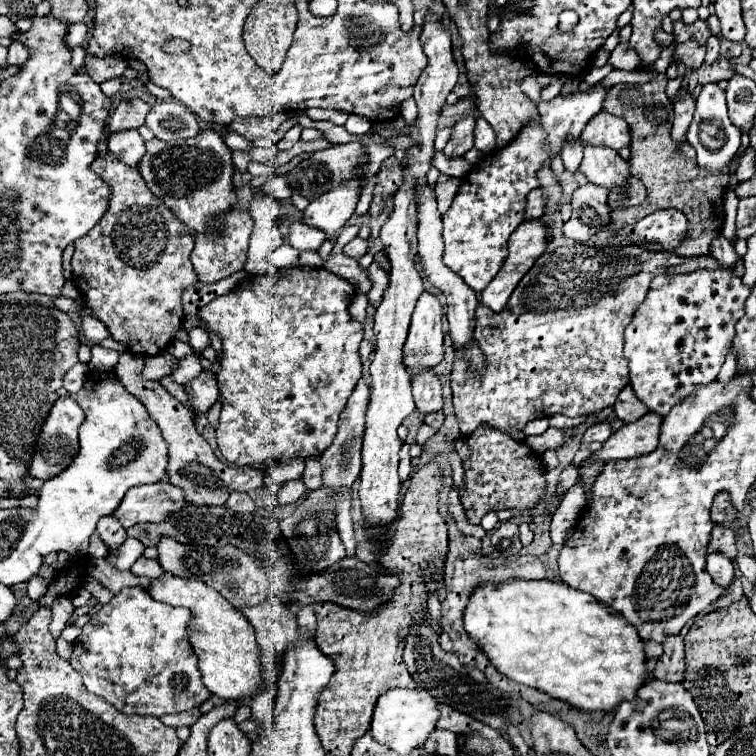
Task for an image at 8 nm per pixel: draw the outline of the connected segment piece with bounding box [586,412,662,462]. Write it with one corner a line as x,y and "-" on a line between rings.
654,412
644,414
636,422
624,424
616,430
602,446
602,450
594,452
586,462
608,462
616,458
634,458
640,454
648,454
658,446
662,418

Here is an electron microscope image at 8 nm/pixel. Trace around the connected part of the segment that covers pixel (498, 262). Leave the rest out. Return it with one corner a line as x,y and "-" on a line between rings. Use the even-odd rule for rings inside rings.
594,84
594,86
586,88
586,90
578,90
578,92
564,94
564,96
558,94
550,102
540,102
538,104
540,124
530,124
530,126
522,128
520,134
506,148
498,148
498,150
486,154
472,168
472,172
462,178
460,190
458,190
458,194
456,194
450,210
442,216
442,220
444,220
444,230
442,230
444,254
442,254
442,260
474,292
482,292
490,284
490,280
496,276
496,272
500,270
500,266
502,266
502,262
504,262
504,258
508,254
506,242
508,242
510,234
516,230
516,226
522,224
522,220
524,220
526,196
528,196
528,192
532,188
538,188
538,182
536,182
536,176
534,176
536,170
542,166
542,162
546,160
546,156
554,156
554,154
558,154
562,150
562,142
580,138
580,132
586,126
586,122
602,110
602,102
604,102
604,98
606,98
608,92
610,92
610,86

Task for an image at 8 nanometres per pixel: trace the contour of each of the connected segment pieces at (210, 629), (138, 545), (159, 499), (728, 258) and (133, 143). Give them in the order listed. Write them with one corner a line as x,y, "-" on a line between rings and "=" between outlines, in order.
162,574
152,580
148,590
156,600
170,606
184,606
192,612
190,642
198,654
198,670
202,674
204,686
218,698
226,702
242,702
252,698
266,682
262,682
262,650
256,642
254,626
216,590
198,580
184,580
172,574
=
126,538
126,542
118,550
114,550
114,554
110,554
110,560
107,562
118,570
130,570
130,566
142,556
142,552
144,552
142,542
134,538
=
154,482
130,488
114,512
124,528
142,522
164,522
170,514
186,506
186,498
172,482
=
720,234
720,236
716,236
714,240
712,240
712,246
710,246
710,254
718,260
718,262
724,262
726,266
734,266
736,264
736,260
738,260
738,256
736,256
736,252
734,252
734,248
732,248
732,244
=
138,130
112,134
108,138
108,152
112,152
120,162
126,162
128,166
138,166
144,156
144,140

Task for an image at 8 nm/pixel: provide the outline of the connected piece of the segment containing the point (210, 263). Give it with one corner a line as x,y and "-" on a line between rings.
230,210
224,216
224,230
222,230
222,238
210,238
210,234
202,234
192,250
192,264
194,270
200,278
200,282
216,282
222,280
238,270
244,268
246,264
246,254
248,254
248,238
252,234
254,228
254,220
248,212
238,212
238,210

